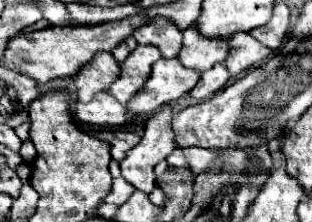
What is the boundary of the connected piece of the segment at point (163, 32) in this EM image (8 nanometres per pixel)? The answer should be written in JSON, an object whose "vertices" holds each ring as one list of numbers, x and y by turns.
{"vertices":[[155,18,149,24,137,28,133,32,135,40,139,44,155,44,159,46,163,58,173,58,181,52,181,30,177,30,177,26,173,26,173,22,169,22,167,18]]}

